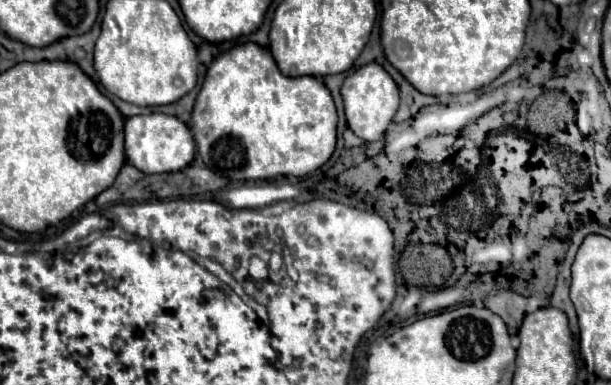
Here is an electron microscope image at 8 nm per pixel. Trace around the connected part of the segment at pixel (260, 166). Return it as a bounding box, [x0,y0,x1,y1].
[191,42,335,180]

